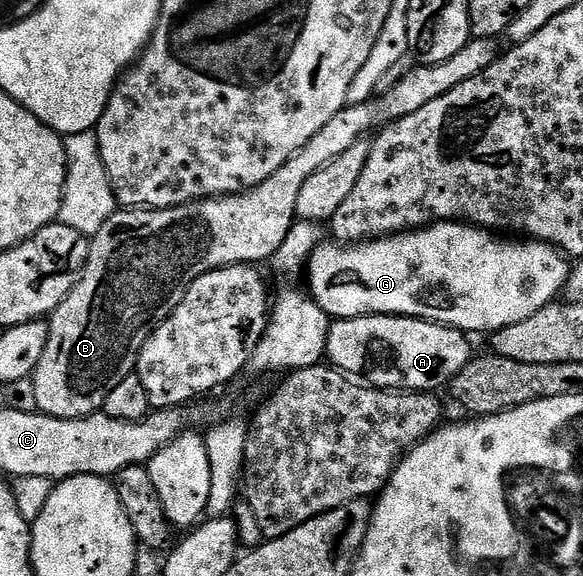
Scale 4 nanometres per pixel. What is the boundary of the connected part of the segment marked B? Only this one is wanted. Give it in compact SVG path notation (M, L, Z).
M489 38L486 40L469 39L466 46L462 46L462 50L458 50L458 54L454 54L454 58L450 58L441 64L425 64L423 66L415 66L388 93L377 95L375 98L368 100L365 104L353 104L345 107L343 112L334 114L334 118L330 118L330 122L326 122L326 126L322 126L322 130L318 130L318 134L314 134L314 138L310 138L310 142L306 142L306 146L302 146L302 150L298 150L298 154L294 154L286 162L282 162L282 166L278 166L278 170L274 170L274 174L270 174L270 178L266 178L266 182L262 182L257 188L252 188L248 192L233 194L230 196L222 196L219 198L209 198L206 200L198 200L190 204L180 204L176 208L153 208L151 210L118 210L108 221L106 226L102 226L102 230L98 230L96 235L91 237L90 243L92 249L88 255L88 265L82 274L82 278L78 282L78 286L74 286L74 290L68 297L61 302L56 311L50 317L48 324L48 341L46 342L46 350L42 350L42 358L38 362L35 372L30 377L30 385L32 384L32 396L36 399L35 407L43 412L46 416L56 416L60 420L82 420L86 416L95 416L103 409L106 398L110 398L110 390L114 390L114 386L118 386L118 382L122 382L122 378L133 375L136 372L136 363L140 360L140 351L142 346L146 346L146 342L150 338L150 334L154 334L154 330L162 322L166 322L166 318L178 306L178 302L182 302L182 298L186 298L186 290L192 285L197 278L207 272L213 272L219 268L229 268L235 264L255 264L259 265L260 260L264 262L271 261L273 254L278 250L278 246L282 246L282 242L286 238L286 234L290 234L293 224L296 223L298 217L296 215L296 203L298 202L298 194L302 191L302 186L306 186L306 180L310 178L310 174L314 174L318 170L322 170L322 166L326 166L330 162L334 162L334 158L338 158L338 154L346 154L346 150L350 150L350 146L354 146L354 142L358 142L369 134L371 128L375 130L381 129L397 120L406 118L410 114L414 114L418 110L422 110L422 106L426 106L426 102L434 102L434 98L442 98L442 94L446 94L450 90L454 90L454 86L462 86L462 82L466 82L470 78L474 78L478 74L482 74L482 70L489 68L498 59L498 51L496 52L497 41Z

